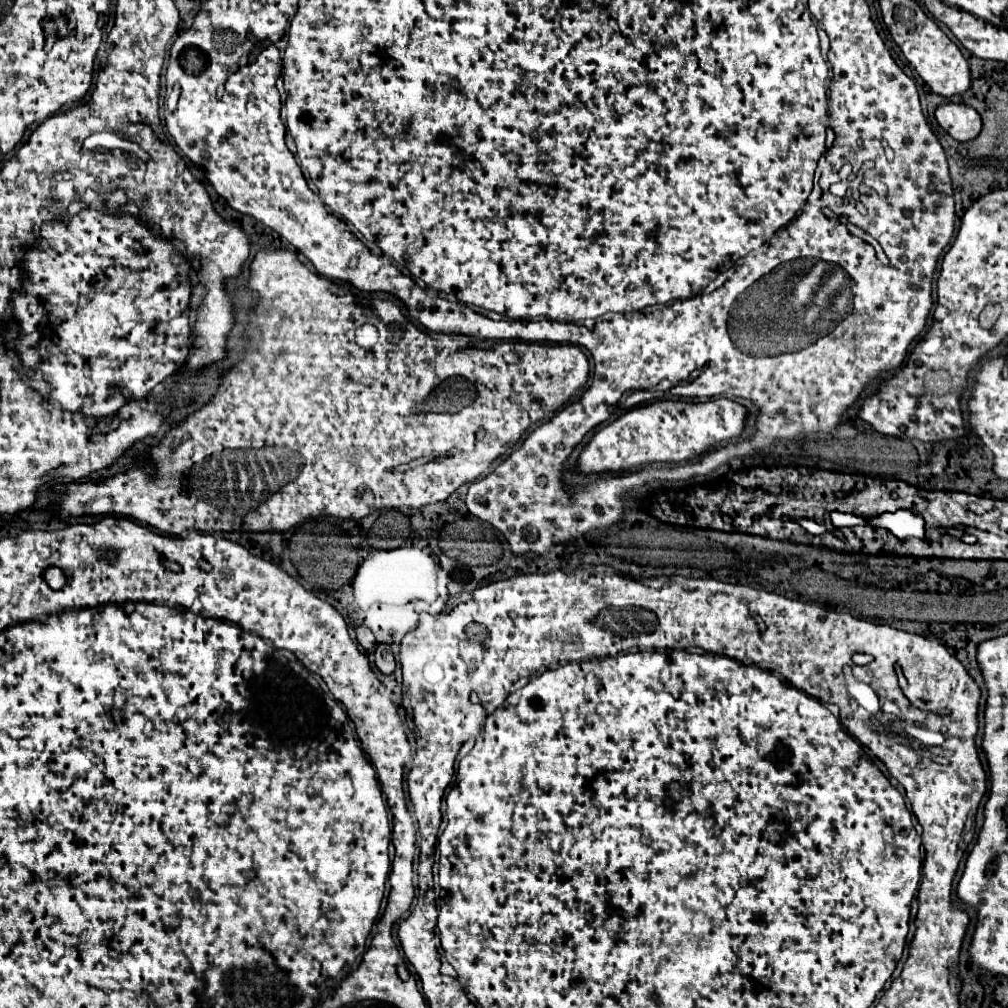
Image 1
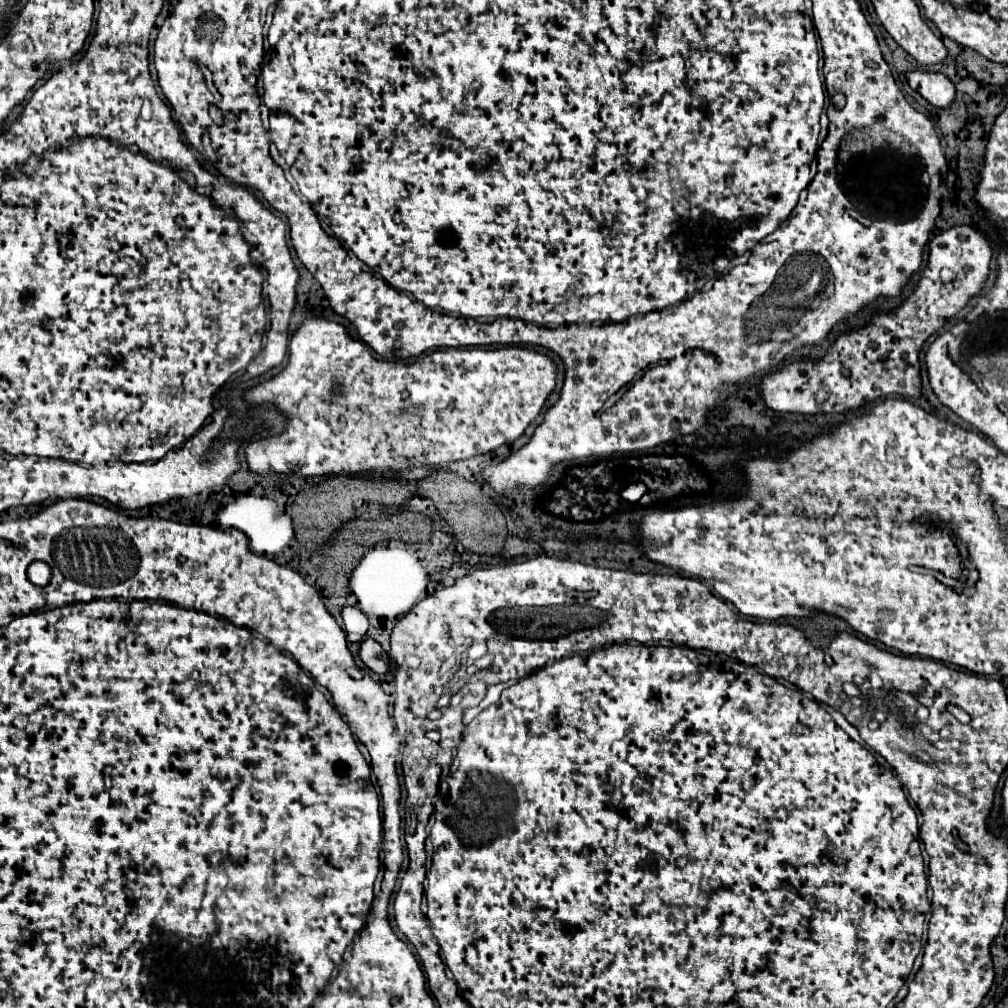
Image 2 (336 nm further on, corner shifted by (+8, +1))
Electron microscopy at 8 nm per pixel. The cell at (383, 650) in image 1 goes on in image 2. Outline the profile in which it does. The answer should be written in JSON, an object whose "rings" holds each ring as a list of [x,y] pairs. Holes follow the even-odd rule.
{"rings":[[[367,638],[361,642],[361,648],[359,648],[359,658],[363,660],[363,664],[377,672],[377,674],[387,674],[391,670],[391,660],[389,656],[385,654],[385,650],[381,648],[379,642]]]}

